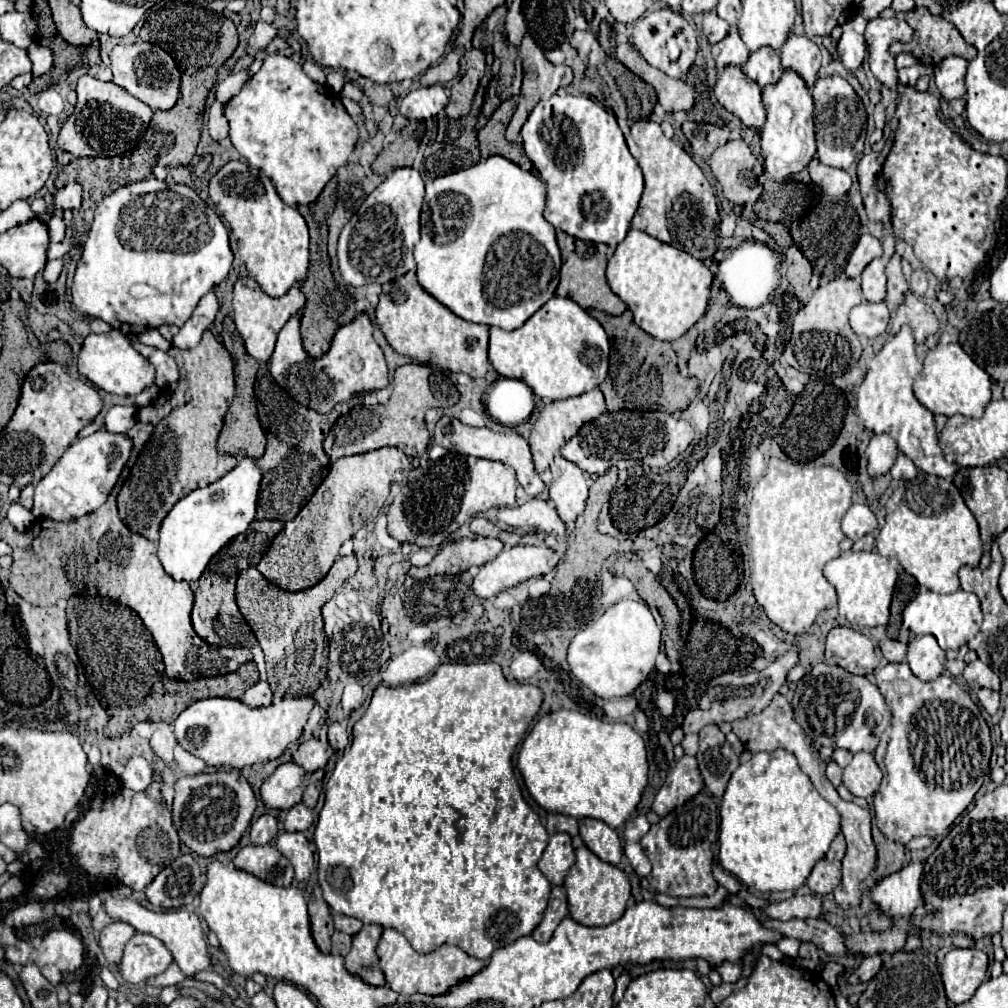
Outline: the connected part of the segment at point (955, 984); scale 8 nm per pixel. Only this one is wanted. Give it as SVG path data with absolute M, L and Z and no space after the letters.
M954 948L944 956L942 982L952 1004L970 1000L988 974L988 956L978 948Z

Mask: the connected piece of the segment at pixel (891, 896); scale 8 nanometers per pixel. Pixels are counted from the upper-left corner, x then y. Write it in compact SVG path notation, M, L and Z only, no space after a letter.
M922 862L908 864L900 872L882 878L872 888L872 900L890 916L910 916L912 908L920 904L920 876Z

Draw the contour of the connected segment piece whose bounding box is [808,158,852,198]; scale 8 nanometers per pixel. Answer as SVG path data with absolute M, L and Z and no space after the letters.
M814 158L808 164L808 172L810 172L812 182L818 184L832 198L842 198L850 190L852 180L850 180L850 174L846 170L824 166L818 158Z

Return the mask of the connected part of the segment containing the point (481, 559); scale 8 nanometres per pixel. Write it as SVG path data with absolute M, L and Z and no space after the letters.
M460 538L442 546L428 566L412 566L408 574L416 580L436 574L460 574L470 566L482 566L494 560L502 550L504 544L498 538Z

